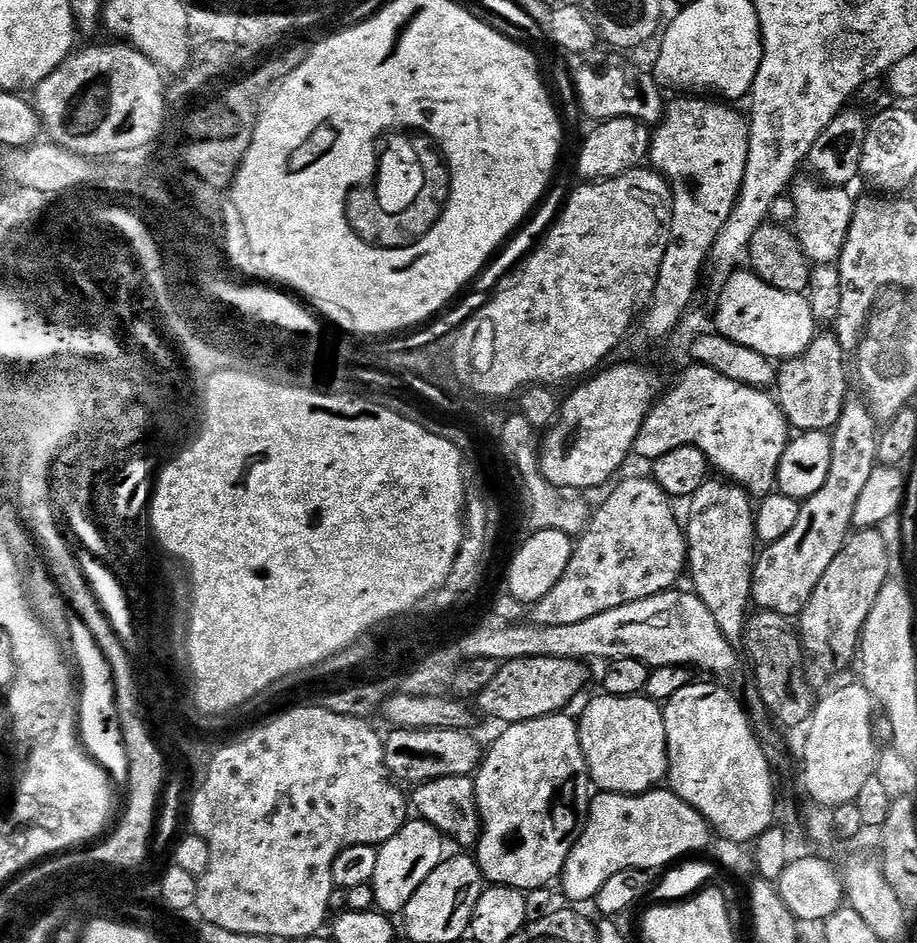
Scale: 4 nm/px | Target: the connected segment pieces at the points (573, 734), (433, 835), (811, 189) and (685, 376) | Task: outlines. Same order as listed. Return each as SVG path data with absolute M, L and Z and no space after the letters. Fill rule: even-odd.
M557 714L509 724L502 731L491 748L489 746L485 751L480 769L474 776L476 805L481 822L474 858L481 877L489 885L529 893L559 881L560 873L566 866L566 858L576 845L578 830L583 829L588 819L594 785L582 754L580 726L571 716Z
M419 818L409 819L386 843L379 845L378 866L374 869L372 889L376 908L385 914L403 913L404 907L414 898L414 890L434 874L434 870L446 859L445 837L432 824Z
M797 179L790 188L791 207L796 209L794 233L805 256L813 265L832 264L839 261L846 234L850 234L850 222L854 218L856 200L844 186L829 186L819 179Z
M693 363L691 367L681 374L680 381L669 392L667 389L648 412L636 439L635 455L640 455L645 462L651 462L662 458L662 454L670 454L670 450L678 450L678 446L694 446L706 454L709 465L715 471L717 468L721 477L739 484L753 497L769 495L777 487L778 466L790 439L790 425L777 397L763 388L751 388L742 382L734 382L718 374L718 370L710 370L705 364Z

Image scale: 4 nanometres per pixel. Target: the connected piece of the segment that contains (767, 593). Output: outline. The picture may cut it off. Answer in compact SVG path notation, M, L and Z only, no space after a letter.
M852 398L845 404L842 418L838 418L830 435L830 474L826 474L822 490L810 494L810 498L801 503L798 522L790 534L778 538L778 542L767 545L757 555L752 583L752 598L757 609L774 611L787 618L799 617L806 602L810 602L810 594L814 594L818 582L822 582L822 574L826 574L830 562L838 558L854 531L858 498L878 466L878 421L863 399Z

